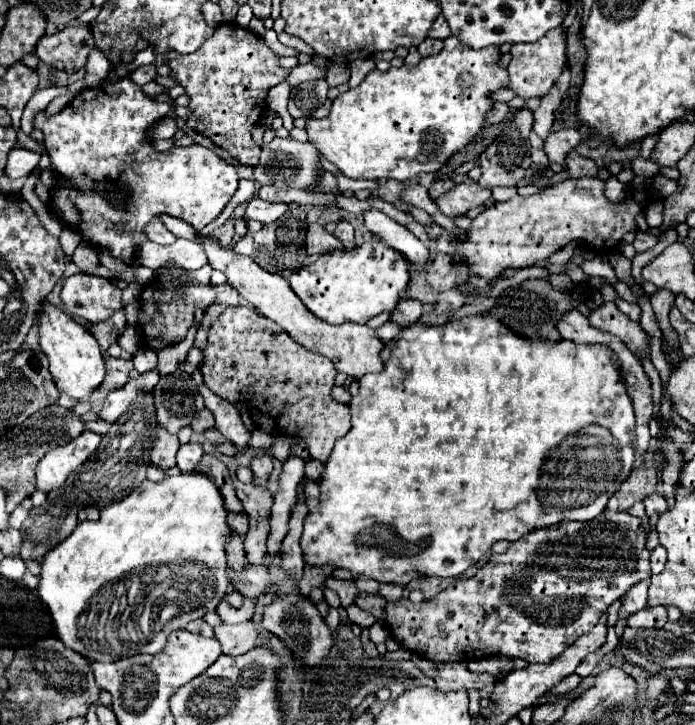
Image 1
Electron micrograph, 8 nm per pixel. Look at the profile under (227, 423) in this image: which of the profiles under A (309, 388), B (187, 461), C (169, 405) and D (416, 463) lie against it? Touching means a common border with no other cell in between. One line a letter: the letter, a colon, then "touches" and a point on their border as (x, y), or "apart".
A: touches (220, 396)
B: apart
C: touches (201, 396)
D: apart

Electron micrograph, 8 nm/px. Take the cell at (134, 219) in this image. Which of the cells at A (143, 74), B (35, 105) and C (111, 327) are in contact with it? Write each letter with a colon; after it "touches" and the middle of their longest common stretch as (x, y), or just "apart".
A: touches (134, 81)
B: touches (35, 117)
C: apart

